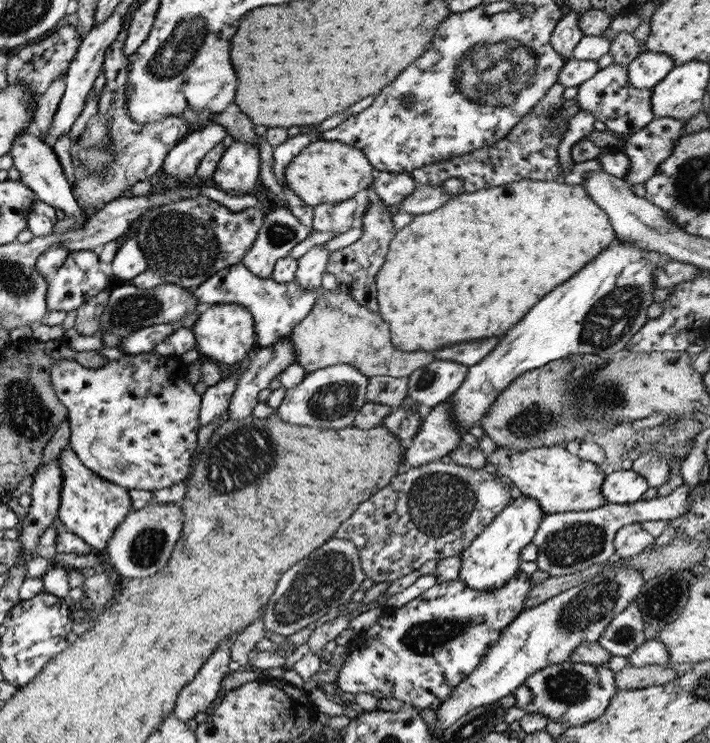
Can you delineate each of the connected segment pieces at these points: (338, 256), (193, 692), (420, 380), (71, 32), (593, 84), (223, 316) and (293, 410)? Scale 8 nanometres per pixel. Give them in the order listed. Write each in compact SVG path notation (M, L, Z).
M374 183L368 186L367 195L369 207L362 216L362 237L356 242L331 253L327 262L327 272L334 274L340 286L346 289L360 306L378 313L376 274L386 260L390 243L396 236L396 228L388 210L386 210L386 205L374 188Z
M232 634L222 642L196 672L192 682L188 682L177 695L173 712L176 718L180 718L180 722L193 725L194 716L198 712L205 712L214 700L218 700L216 698L220 698L223 693L222 680L231 672L228 664L231 661L230 648L235 640L236 634Z
M432 360L409 378L408 395L418 405L436 407L448 402L464 383L469 366L459 362Z
M61 24L56 31L42 40L22 48L8 59L6 67L8 83L24 83L36 96L42 95L60 75L67 75L68 65L74 59L82 38L77 28Z
M612 64L599 69L592 78L585 80L578 86L578 93L574 98L580 111L590 111L596 120L604 122L609 130L622 136L629 136L652 122L656 115L652 111L652 89L632 87L628 81L628 67Z
M208 304L198 314L198 320L191 330L196 335L196 342L202 355L219 363L223 370L236 370L236 366L248 358L257 342L255 322L250 311L242 304Z
M348 363L322 368L315 372L307 373L300 385L288 389L284 400L282 400L282 404L280 404L280 407L275 412L282 420L290 424L329 429L350 427L354 423L360 408L367 402L366 390L368 384L369 377L365 377L356 367Z

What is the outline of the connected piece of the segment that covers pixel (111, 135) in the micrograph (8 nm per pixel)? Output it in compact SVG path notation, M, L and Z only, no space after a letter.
M124 33L106 51L103 71L106 77L106 86L102 90L100 102L98 102L98 112L96 116L106 115L110 122L110 132L108 132L108 144L106 149L114 153L114 162L108 166L106 173L101 173L100 177L92 175L84 164L75 164L76 185L72 187L74 198L80 203L82 211L88 216L100 210L102 203L108 203L130 190L136 182L144 181L154 175L162 166L168 152L174 148L192 129L182 115L168 115L164 119L154 121L154 123L138 124L128 113L123 95L126 94L126 74L128 74L129 56L124 53L126 43Z

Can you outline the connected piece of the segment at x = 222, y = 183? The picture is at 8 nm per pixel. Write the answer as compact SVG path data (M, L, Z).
M234 141L222 154L210 183L222 189L224 194L246 195L255 192L259 172L258 145L248 141Z

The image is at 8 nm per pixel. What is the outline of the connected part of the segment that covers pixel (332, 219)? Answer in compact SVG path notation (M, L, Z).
M350 198L342 202L324 203L313 207L314 231L333 231L340 234L350 230L355 225L353 215L356 206L356 200Z

